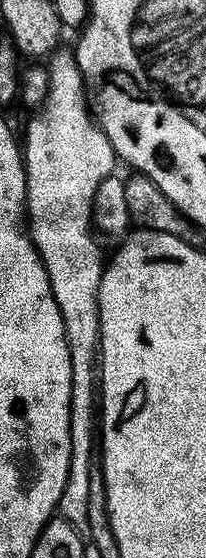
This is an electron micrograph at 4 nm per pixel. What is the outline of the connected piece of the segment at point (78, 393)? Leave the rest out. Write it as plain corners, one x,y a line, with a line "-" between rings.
59,49
54,52
49,60
50,68
50,93
46,104
38,112
38,119
34,119
26,127
26,143
24,139
24,162
26,164
26,210
28,212
28,230
33,238
34,246
38,249
38,256
42,258
44,269
48,273
48,281
52,285
52,297
56,297
56,305
60,309
60,317
64,321
64,333
70,346
70,360
72,361
72,397
70,398
70,436
72,437
72,457
68,461
68,481
64,485
64,493
60,493
57,514
75,525
85,524
88,519
88,473
92,466
92,455
96,453
96,360
100,355
100,317
98,316
98,286
102,280
104,270
104,255
102,259
102,247
99,236
96,234
94,225
94,198
104,177
108,177
115,170
116,156
108,137
98,126
92,108
88,102
84,77
80,73
78,63
74,59
73,50

